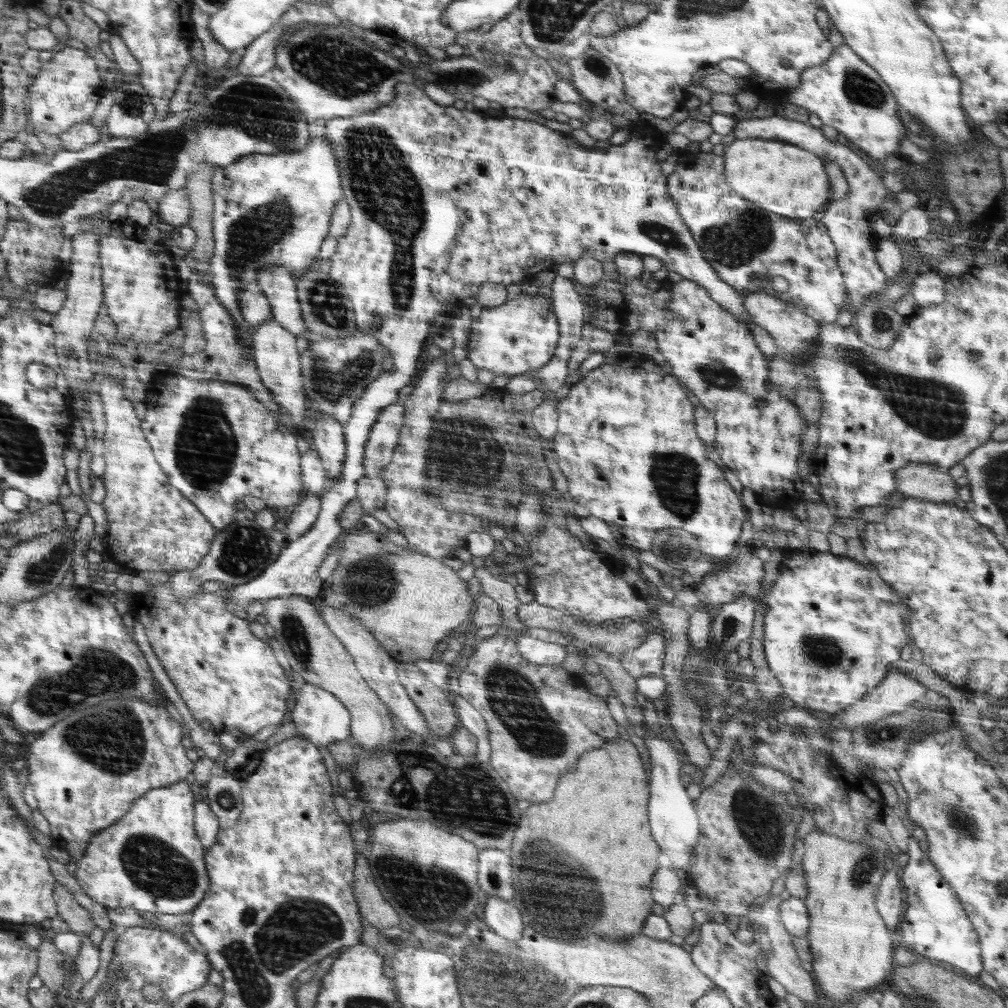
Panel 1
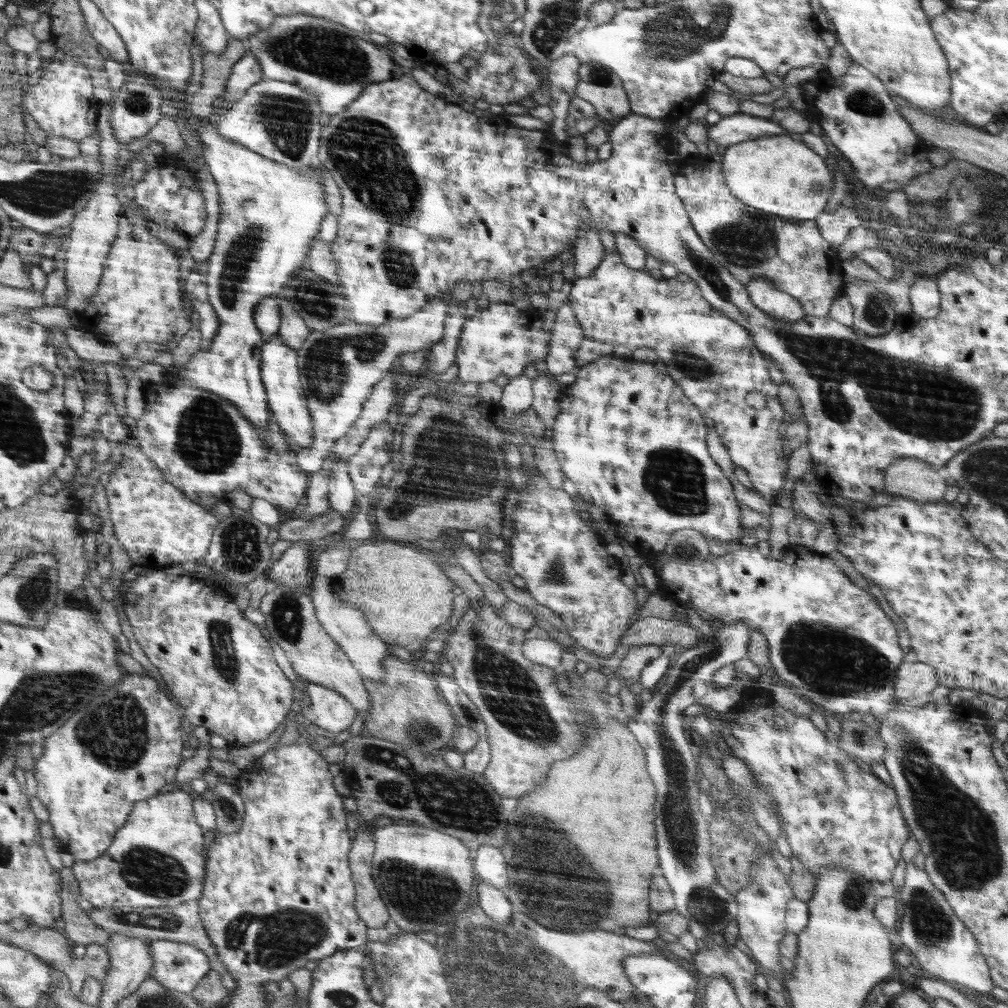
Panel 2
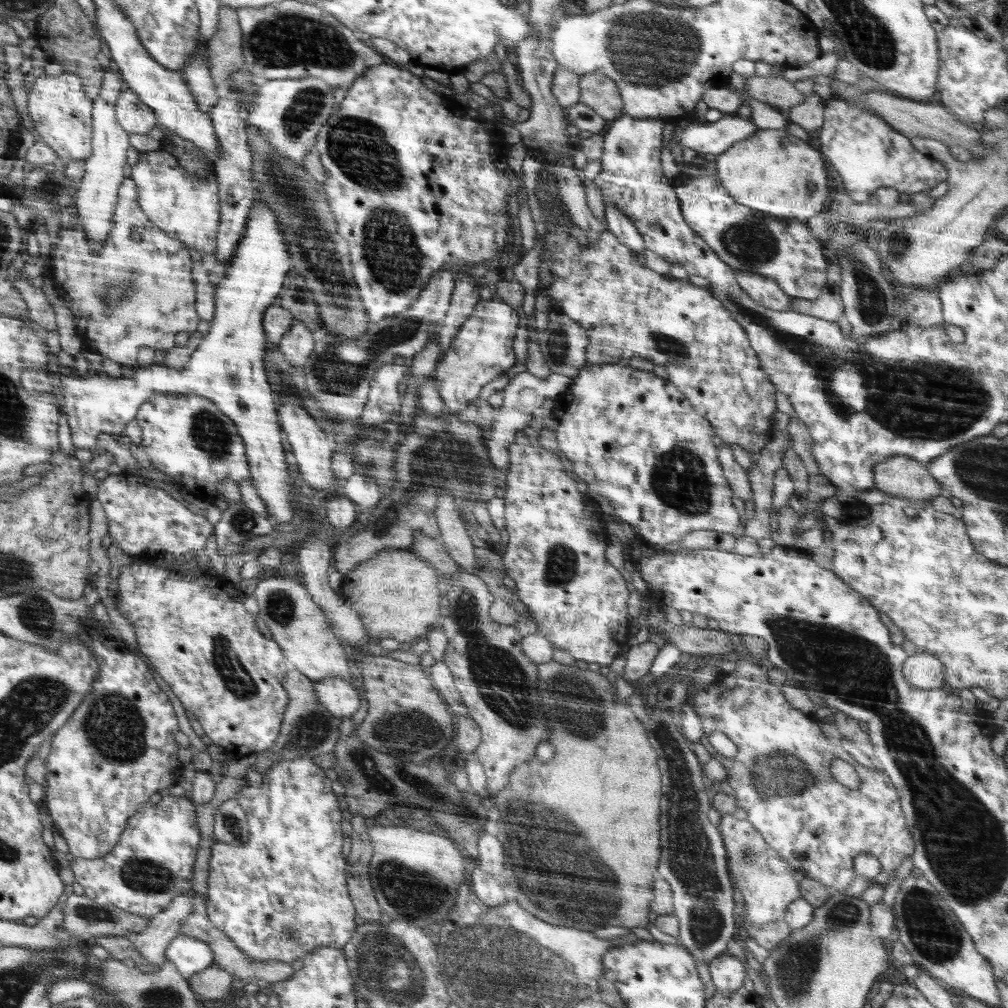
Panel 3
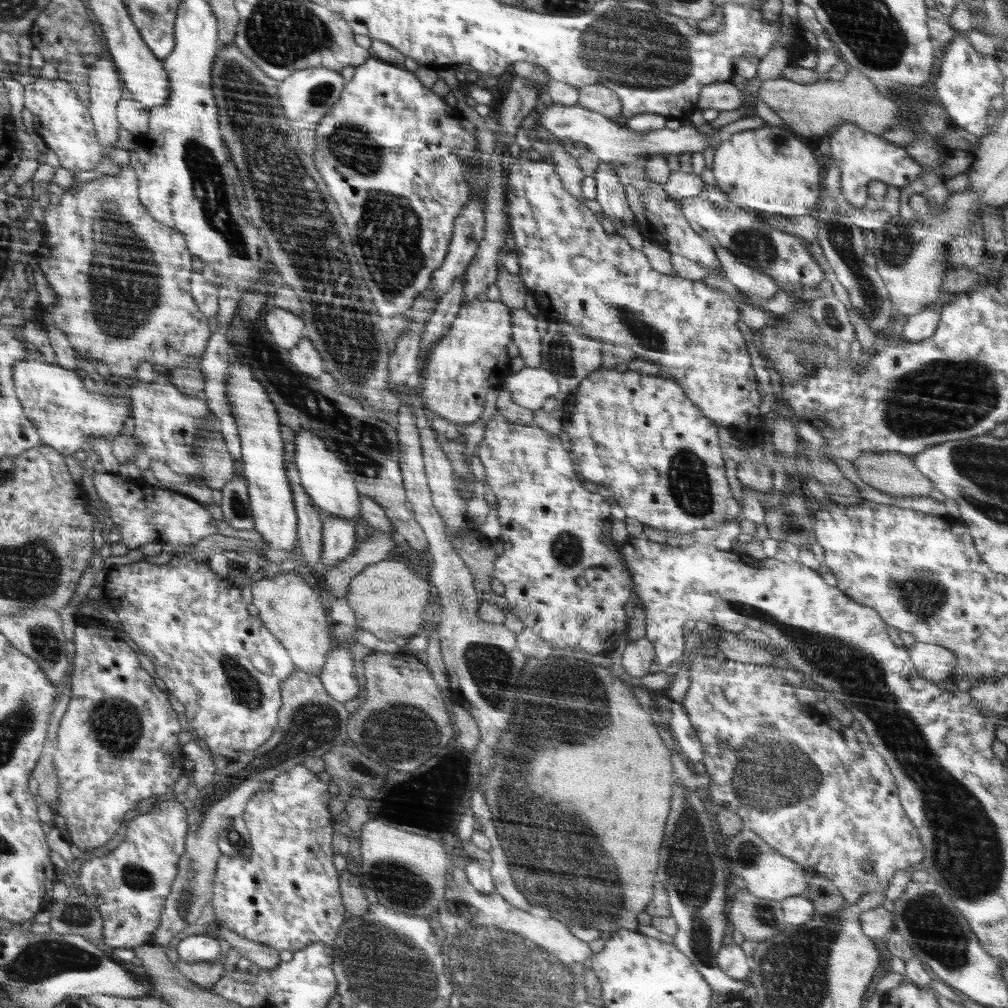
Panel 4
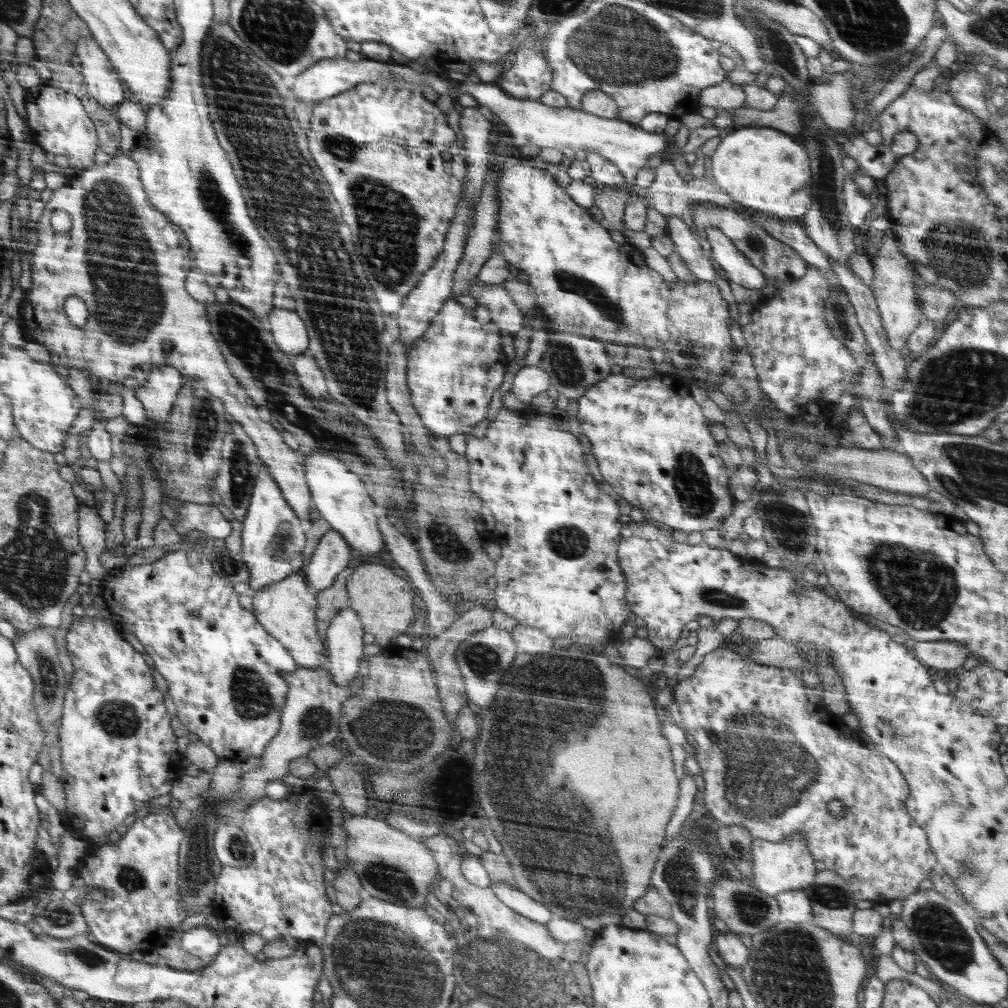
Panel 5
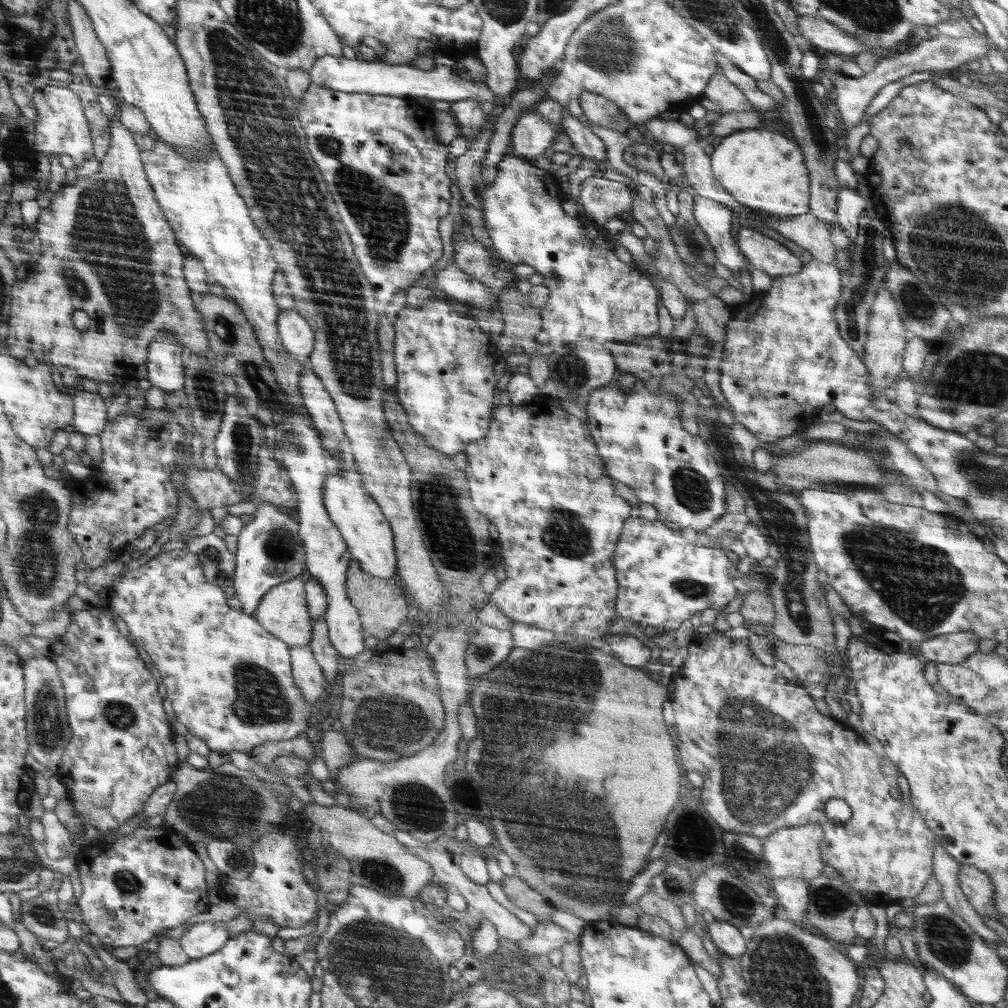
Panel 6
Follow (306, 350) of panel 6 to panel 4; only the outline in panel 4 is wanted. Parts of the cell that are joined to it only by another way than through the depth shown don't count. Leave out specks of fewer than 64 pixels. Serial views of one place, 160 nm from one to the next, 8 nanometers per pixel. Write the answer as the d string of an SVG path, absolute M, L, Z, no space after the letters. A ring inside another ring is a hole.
M283 308L271 309L262 320L277 345L286 350L294 348L303 337L304 322Z

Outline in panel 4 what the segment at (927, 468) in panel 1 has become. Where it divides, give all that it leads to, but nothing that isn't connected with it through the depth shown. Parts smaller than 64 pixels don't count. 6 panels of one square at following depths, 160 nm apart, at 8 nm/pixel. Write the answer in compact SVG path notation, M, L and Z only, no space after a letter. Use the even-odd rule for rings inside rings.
M864 453L853 464L862 482L886 495L910 499L926 497L933 490L930 479L916 468L912 457L902 453Z

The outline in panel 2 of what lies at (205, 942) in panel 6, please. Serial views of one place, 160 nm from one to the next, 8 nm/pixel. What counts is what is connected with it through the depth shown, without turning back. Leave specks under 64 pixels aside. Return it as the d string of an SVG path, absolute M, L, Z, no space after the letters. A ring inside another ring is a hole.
M148 940L155 966L148 974L162 988L192 993L211 971L208 955L198 947L174 941Z

